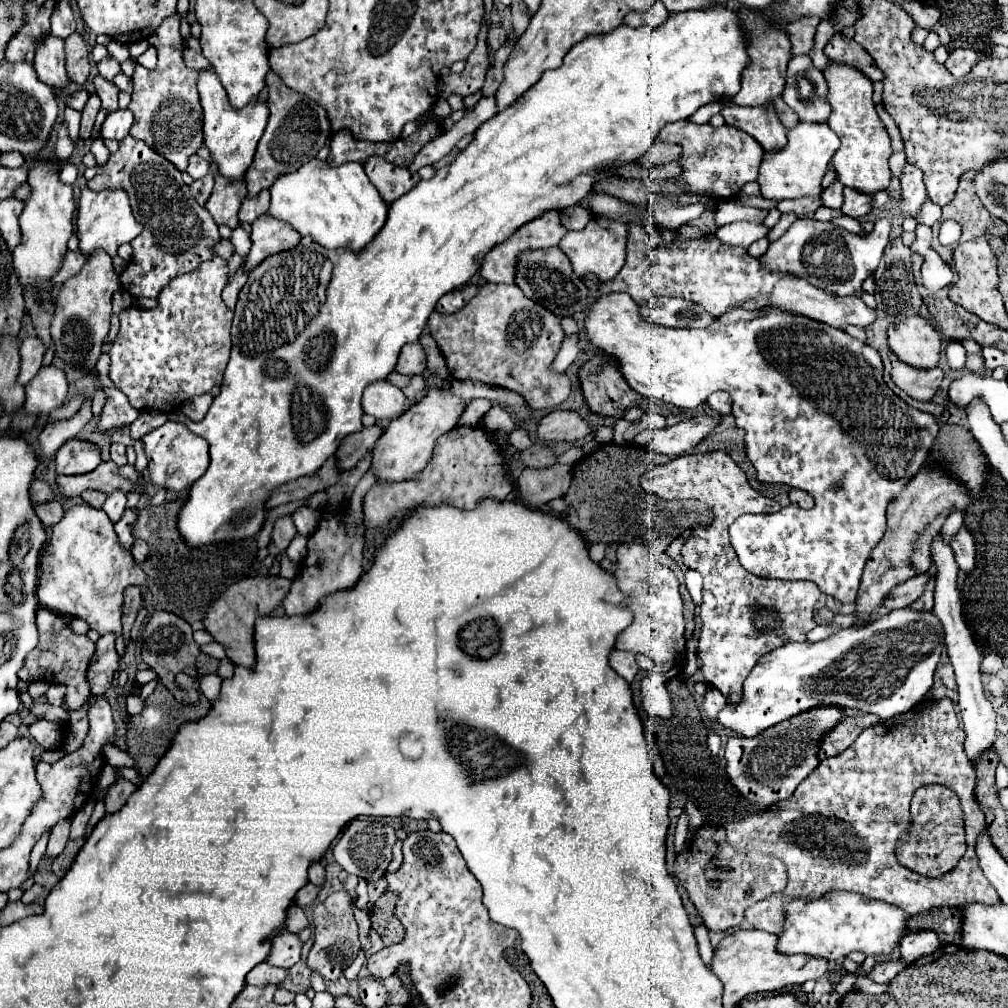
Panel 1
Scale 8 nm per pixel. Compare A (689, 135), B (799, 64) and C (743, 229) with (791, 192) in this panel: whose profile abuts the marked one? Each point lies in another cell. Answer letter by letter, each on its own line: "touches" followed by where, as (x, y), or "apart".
A: touches (758, 167)
B: touches (813, 122)
C: apart

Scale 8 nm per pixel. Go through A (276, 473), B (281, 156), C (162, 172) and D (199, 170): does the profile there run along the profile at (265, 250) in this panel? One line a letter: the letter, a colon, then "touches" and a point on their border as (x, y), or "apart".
A: touches (270, 256)
B: apart
C: apart
D: apart

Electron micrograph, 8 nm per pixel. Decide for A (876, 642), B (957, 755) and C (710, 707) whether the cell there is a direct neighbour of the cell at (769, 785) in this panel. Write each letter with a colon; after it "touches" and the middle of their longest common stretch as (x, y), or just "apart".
A: touches (792, 716)
B: touches (796, 787)
C: apart

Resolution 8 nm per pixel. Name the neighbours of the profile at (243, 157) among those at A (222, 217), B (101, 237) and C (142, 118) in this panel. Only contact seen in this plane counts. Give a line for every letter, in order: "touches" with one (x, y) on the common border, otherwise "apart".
A: touches (228, 178)
B: apart
C: touches (201, 108)

